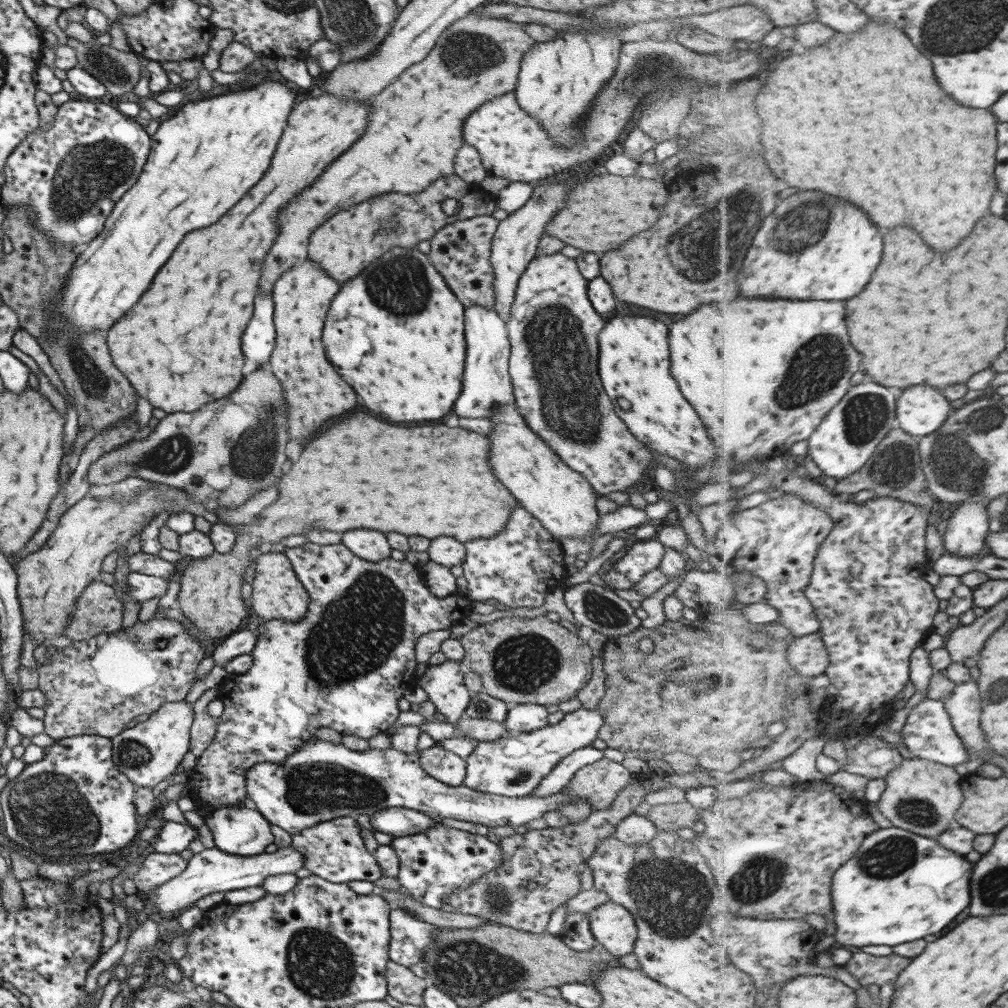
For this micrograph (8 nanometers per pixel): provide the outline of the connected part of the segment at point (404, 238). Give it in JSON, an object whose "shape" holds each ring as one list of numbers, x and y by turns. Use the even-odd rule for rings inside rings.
{"shape":[[456,173,435,180,422,192,416,194,382,194,348,210,336,212,310,236,308,254,326,274,341,286,358,276,366,266,381,254,394,248,416,248,421,240,430,240,444,225,467,218,488,216,498,209,495,194,482,191,477,183,464,182],[454,198,461,204,460,211,449,216,442,210,442,202]]}

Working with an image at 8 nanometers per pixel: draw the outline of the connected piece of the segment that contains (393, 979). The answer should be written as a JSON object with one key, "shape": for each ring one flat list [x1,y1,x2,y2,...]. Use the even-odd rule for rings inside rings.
{"shape":[[389,961,385,973,387,994,402,1004,423,1006,423,994,429,985,427,980,418,978,406,966]]}

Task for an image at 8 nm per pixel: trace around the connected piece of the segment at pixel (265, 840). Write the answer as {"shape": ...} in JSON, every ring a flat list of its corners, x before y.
{"shape":[[244,804,228,805,208,811,204,816,205,823,209,826,215,847,222,852,240,855,254,856,264,853,268,844,274,842,274,835,270,831,271,824,256,809,247,808]]}

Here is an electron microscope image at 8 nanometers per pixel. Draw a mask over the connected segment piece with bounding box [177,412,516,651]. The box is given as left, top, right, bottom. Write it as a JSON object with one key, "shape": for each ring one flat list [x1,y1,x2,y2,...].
{"shape":[[354,412,352,416,346,416,344,420,332,424,330,428,322,428,320,434,316,434,316,438,312,438,308,442,308,446,304,448,304,452,300,454,300,458,290,466,290,470,280,478,278,482,278,492,280,492,280,500,276,500,270,506,263,508,258,522,242,525,244,534,237,534,236,541,233,549,229,553,222,554,221,552,214,551,209,557,201,559,190,560,186,562,184,570,182,570,182,576,177,579,180,582,180,592,178,600,180,608,194,623,194,628,187,629,189,635,194,637,200,642,211,642,208,645,209,651,215,646,216,640,219,642,226,638,228,635,234,633,238,629,238,625,247,616,246,608,244,608,244,600,242,598,241,589,243,581,244,571,251,564,250,550,255,546,261,547,265,550,270,548,271,544,276,544,282,539,288,536,294,535,306,535,310,528,322,528,322,530,332,530,332,532,346,532,346,530,352,530,352,528,372,528,372,530,380,530,380,532,400,532,400,534,406,534,406,536,426,536,426,538,438,538,442,534,448,534,448,536,454,536,456,540,465,543,466,541,472,541,477,539,492,538,492,536,498,536,500,532,506,530,506,522,510,518,510,512,512,508,515,508,516,500,512,498,512,494,504,488,504,484,500,480,496,480,496,476,490,472,490,466,488,466,488,440,480,434,474,434,470,430,462,430,462,428,448,428,444,424,432,424,432,426,412,426,412,428,404,428,404,426,394,426,394,424,386,424,386,422,380,422,376,418,372,418,370,414,366,412]]}

